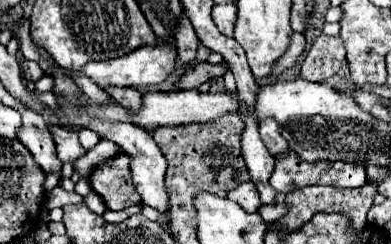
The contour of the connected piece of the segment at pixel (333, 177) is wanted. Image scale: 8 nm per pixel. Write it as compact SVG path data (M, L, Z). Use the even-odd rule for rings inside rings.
M286 153L276 159L276 169L272 173L270 185L280 193L290 193L292 189L302 189L308 185L330 185L342 189L362 187L366 183L366 169L354 163L304 163L296 153Z

